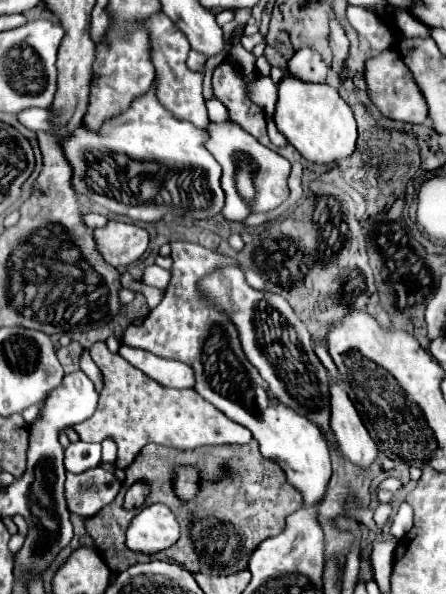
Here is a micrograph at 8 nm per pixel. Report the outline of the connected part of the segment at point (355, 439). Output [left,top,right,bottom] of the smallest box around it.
[330,384,378,468]

